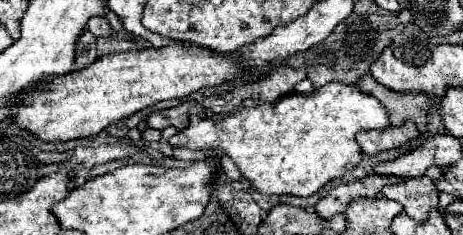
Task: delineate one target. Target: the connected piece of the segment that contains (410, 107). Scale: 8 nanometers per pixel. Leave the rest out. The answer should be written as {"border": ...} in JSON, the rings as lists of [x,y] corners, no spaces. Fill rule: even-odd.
{"border":[[[371,74],[363,76],[357,80],[357,88],[369,96],[375,96],[387,110],[389,114],[389,124],[391,126],[401,126],[403,120],[413,120],[419,128],[419,132],[425,132],[425,122],[427,122],[427,94],[417,94],[417,92],[393,92],[385,88],[383,84],[377,84]]]}

